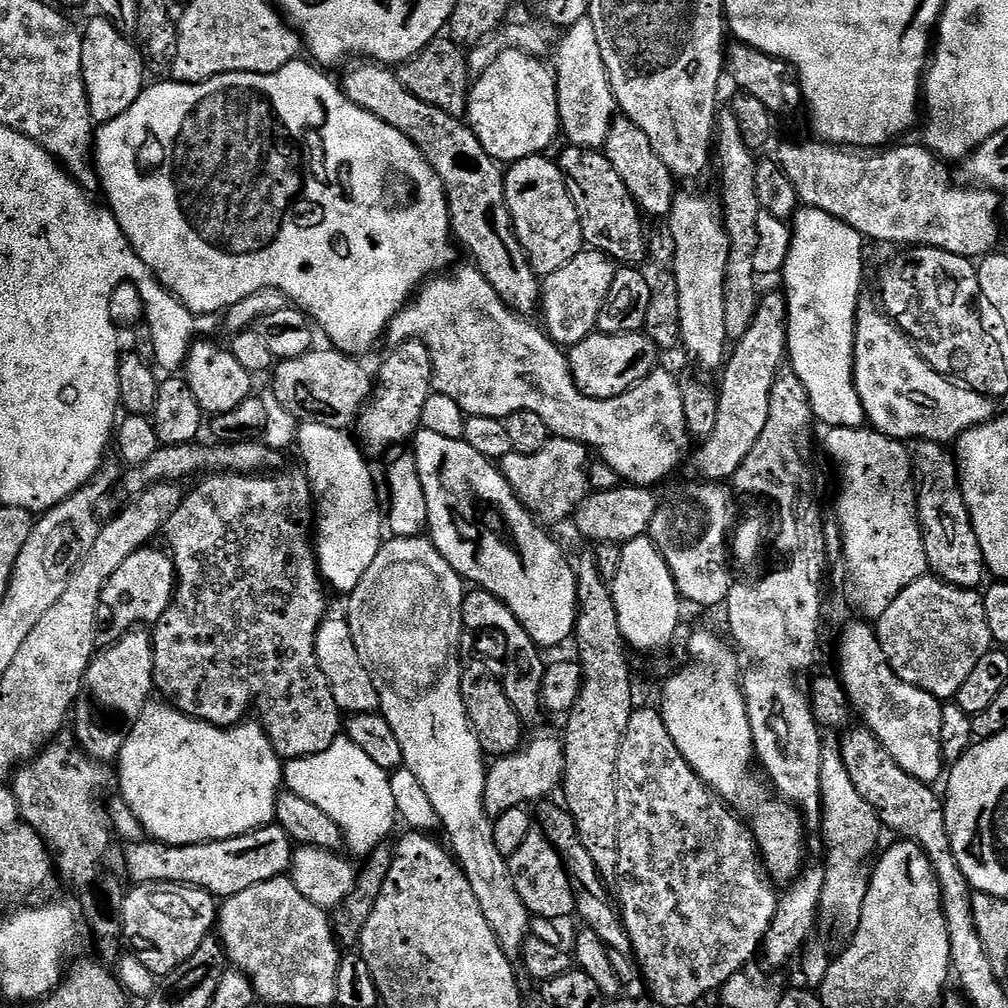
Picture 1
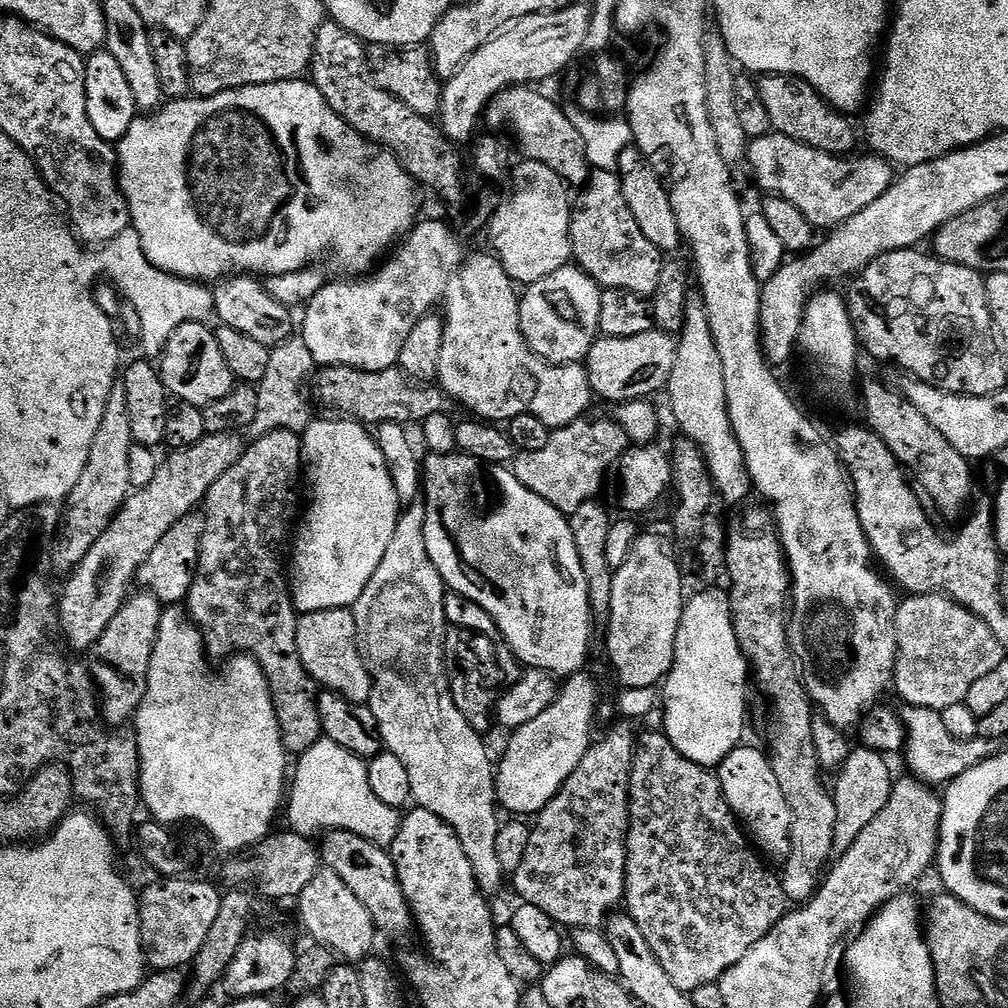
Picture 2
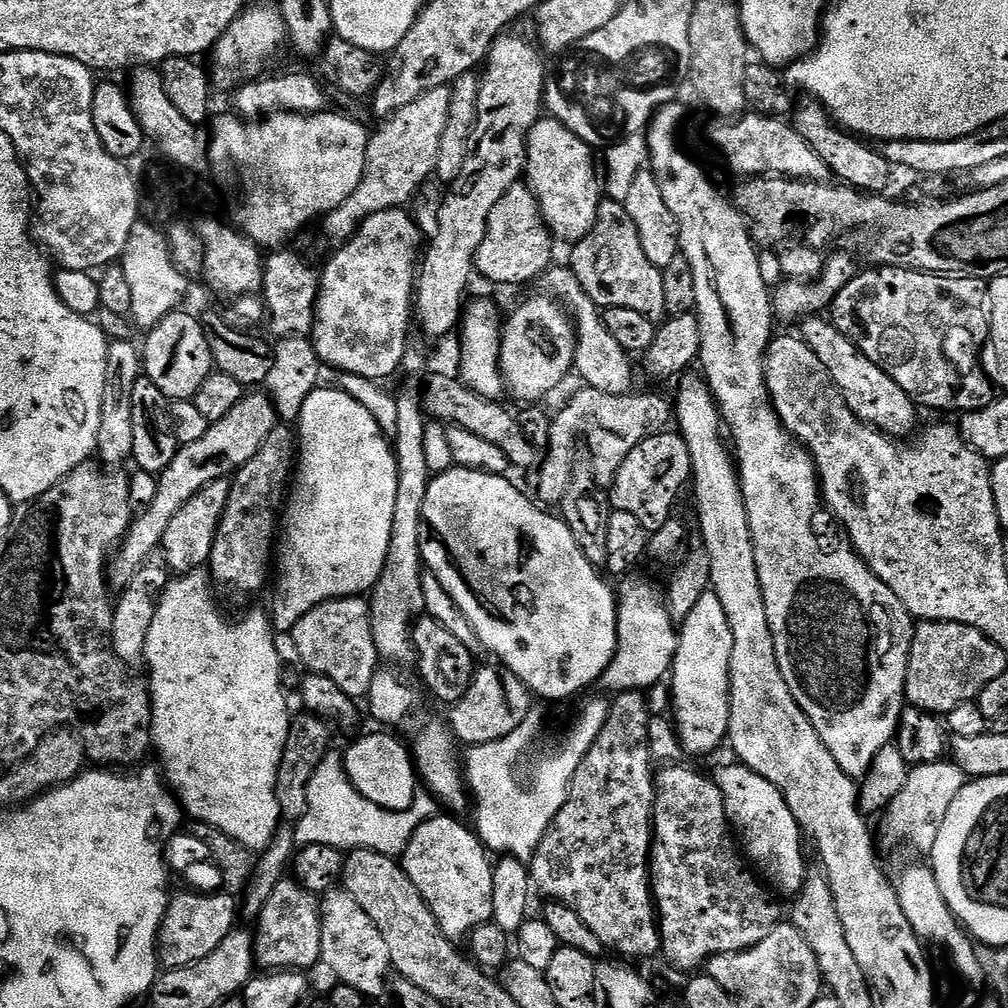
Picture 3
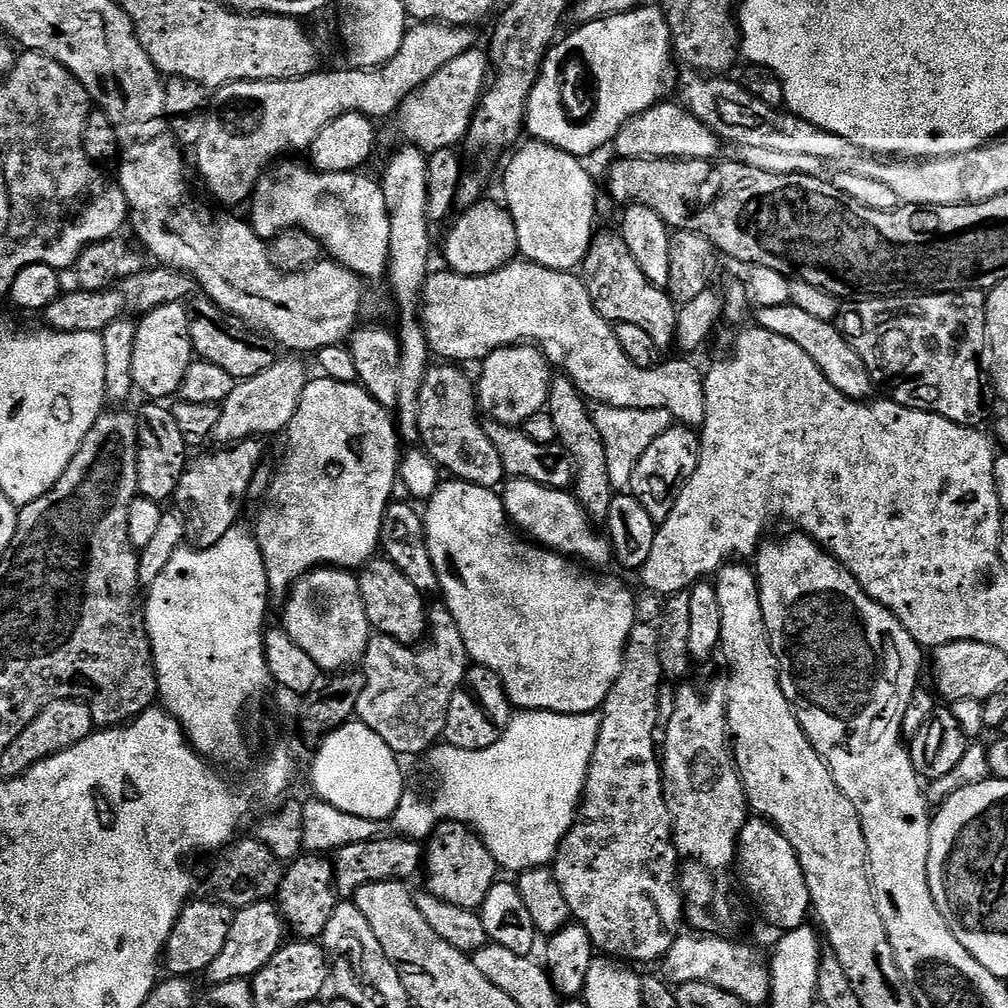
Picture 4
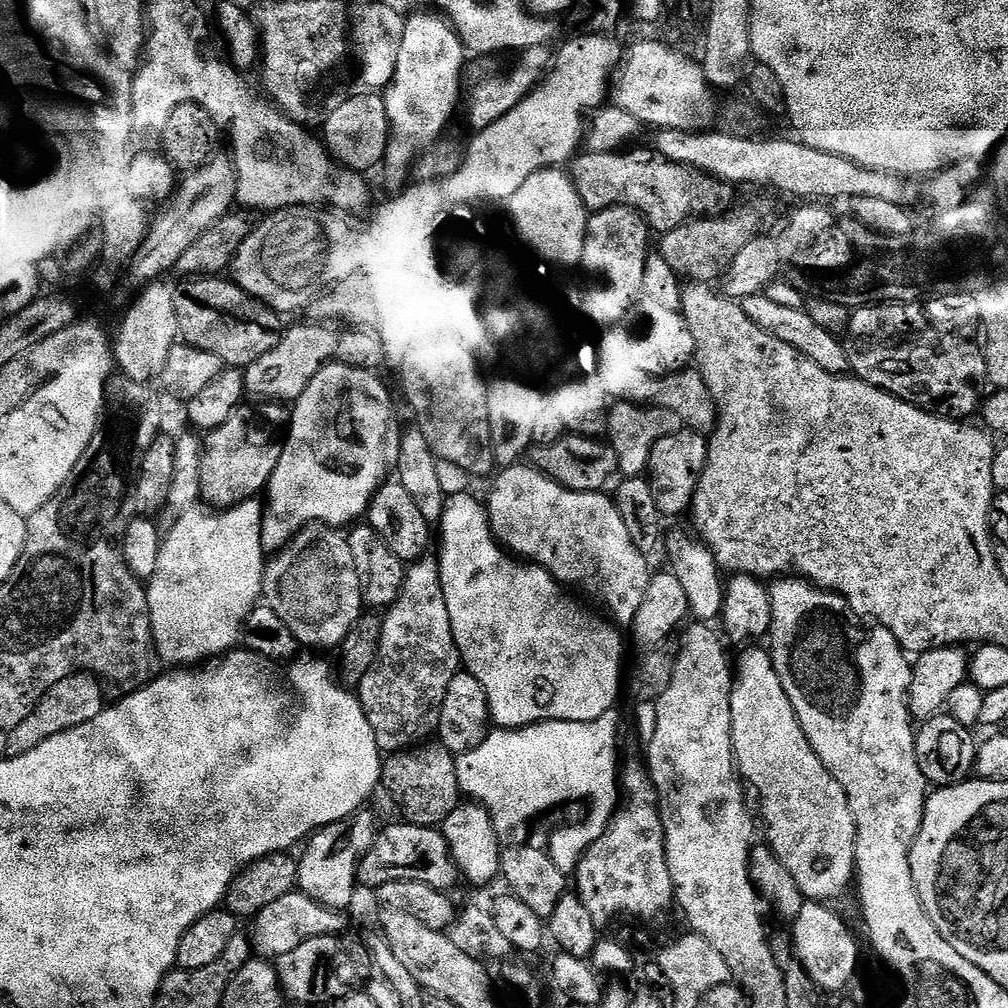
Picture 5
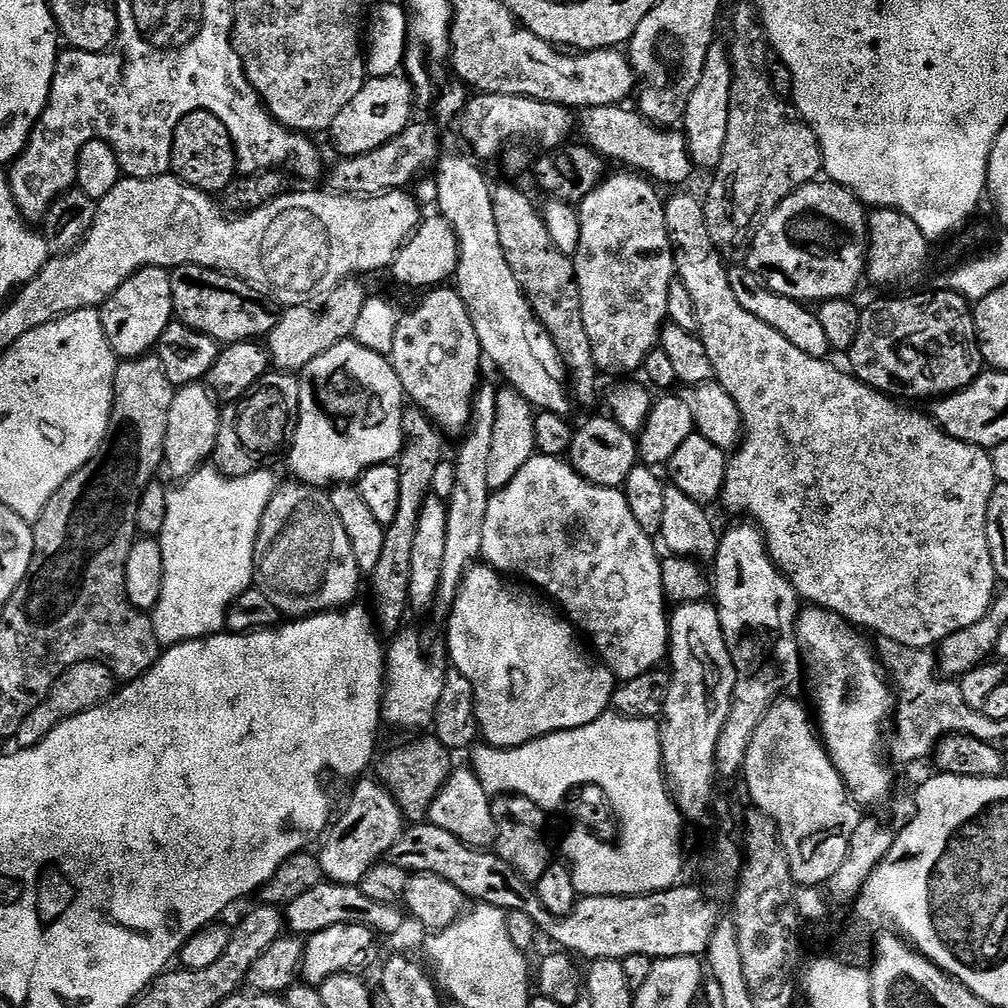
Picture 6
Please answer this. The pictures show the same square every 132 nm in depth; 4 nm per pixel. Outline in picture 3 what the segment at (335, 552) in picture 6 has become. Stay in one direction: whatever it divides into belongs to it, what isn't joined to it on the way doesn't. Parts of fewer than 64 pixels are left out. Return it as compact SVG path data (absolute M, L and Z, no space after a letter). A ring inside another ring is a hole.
M343 596L340 600L327 600L310 610L291 630L290 639L309 673L325 676L345 694L353 698L367 697L382 657L376 648L372 633L372 609L367 599L358 596Z

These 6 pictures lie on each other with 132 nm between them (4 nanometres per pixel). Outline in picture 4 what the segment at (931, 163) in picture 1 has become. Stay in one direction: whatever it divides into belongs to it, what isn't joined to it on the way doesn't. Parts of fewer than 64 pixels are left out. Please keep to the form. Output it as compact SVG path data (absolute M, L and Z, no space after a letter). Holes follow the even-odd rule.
M661 102L638 114L616 135L616 156L625 160L711 160L721 155L722 140L683 104Z

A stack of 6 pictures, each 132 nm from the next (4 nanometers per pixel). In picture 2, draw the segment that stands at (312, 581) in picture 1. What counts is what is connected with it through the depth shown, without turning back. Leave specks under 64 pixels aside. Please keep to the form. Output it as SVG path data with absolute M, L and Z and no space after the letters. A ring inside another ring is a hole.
M278 429L253 439L245 447L242 458L238 458L238 462L234 462L234 466L230 466L230 470L226 470L222 478L218 478L218 482L214 482L214 486L210 486L210 490L204 495L204 533L200 539L200 557L196 562L196 573L192 575L192 585L186 601L187 615L199 628L209 657L231 658L237 654L247 654L262 666L272 691L280 737L285 749L292 754L310 750L310 746L322 739L322 722L318 718L316 702L318 685L306 666L302 666L302 658L298 654L298 613L292 605L285 565L284 568L280 565L284 535L287 534L288 527L290 532L297 519L296 491L299 488L302 488L301 437L286 429Z

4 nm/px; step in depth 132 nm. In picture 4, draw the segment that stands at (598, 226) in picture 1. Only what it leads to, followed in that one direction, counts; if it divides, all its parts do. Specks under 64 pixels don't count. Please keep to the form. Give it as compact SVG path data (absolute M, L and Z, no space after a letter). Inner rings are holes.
M597 235L592 241L592 249L588 252L586 261L586 283L594 306L602 318L613 325L622 322L642 324L650 331L654 342L658 342L661 350L675 345L678 340L678 305L667 291L652 284L650 278L642 272L642 266L634 258L630 246L626 246L623 235Z

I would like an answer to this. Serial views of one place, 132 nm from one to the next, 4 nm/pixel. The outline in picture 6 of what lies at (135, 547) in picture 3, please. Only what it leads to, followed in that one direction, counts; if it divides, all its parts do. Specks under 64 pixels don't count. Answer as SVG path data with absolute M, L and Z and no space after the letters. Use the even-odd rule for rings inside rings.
M349 278L323 297L319 306L294 306L277 319L274 330L266 337L266 347L271 363L279 371L299 374L307 364L314 362L314 358L318 358L318 354L326 354L330 346L338 346L338 342L351 337L366 299L366 291L358 281L359 279Z

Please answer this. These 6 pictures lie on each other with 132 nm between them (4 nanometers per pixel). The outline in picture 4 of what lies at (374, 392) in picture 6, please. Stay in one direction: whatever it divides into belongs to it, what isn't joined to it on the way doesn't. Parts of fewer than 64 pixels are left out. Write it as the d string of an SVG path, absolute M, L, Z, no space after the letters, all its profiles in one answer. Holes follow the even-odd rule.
M309 379L308 384L304 387L302 402L298 406L291 424L286 429L286 437L288 436L288 461L281 466L280 472L278 468L278 471L273 475L272 484L268 488L268 495L263 501L263 504L265 503L264 509L261 510L256 524L254 523L254 535L264 559L266 574L268 575L268 586L271 589L270 596L273 601L287 601L290 595L289 589L291 589L292 585L300 577L311 572L313 568L331 566L345 570L356 570L373 559L382 544L384 515L390 501L393 499L392 491L398 488L398 469L402 457L402 447L400 448L401 441L398 439L397 425L394 423L393 417L392 420L388 417L391 416L389 409L380 405L359 383L347 384L341 380L319 379Z

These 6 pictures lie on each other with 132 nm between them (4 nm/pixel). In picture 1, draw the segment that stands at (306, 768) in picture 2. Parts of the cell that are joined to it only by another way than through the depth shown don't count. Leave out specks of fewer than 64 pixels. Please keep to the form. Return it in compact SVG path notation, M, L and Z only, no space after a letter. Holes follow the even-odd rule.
M341 738L333 742L330 750L322 750L322 754L314 754L306 758L289 760L282 768L282 784L285 789L298 798L306 798L310 806L318 806L318 810L323 810L338 826L344 835L345 845L360 855L360 858L368 857L376 847L385 843L387 837L392 832L392 827L398 824L396 814L396 803L394 802L394 790L390 790L391 775L382 770L382 766L377 766L372 759L363 752L354 742L346 738Z

